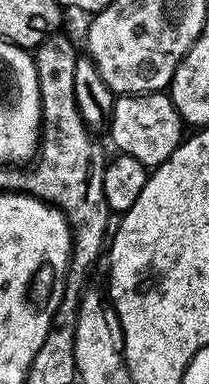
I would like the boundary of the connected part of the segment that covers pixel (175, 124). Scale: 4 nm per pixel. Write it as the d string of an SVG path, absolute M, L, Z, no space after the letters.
M165 91L119 95L110 115L109 132L111 142L121 155L136 158L136 162L145 164L150 170L163 164L184 139L182 115Z

